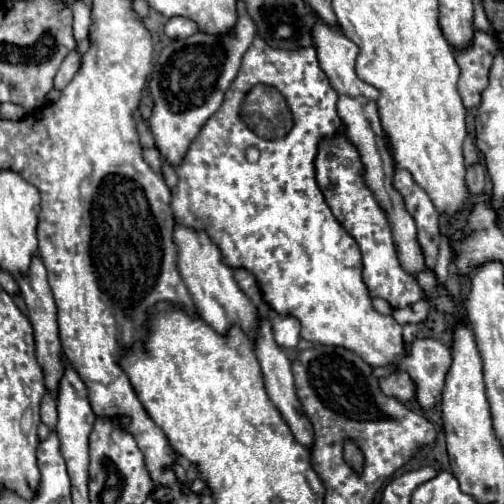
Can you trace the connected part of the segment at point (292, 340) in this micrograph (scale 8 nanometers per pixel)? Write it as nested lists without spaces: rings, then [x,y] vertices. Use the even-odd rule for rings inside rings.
[[[268,311],[268,319],[272,319],[272,333],[280,347],[296,347],[300,341],[300,321],[296,317],[276,315],[276,311]]]

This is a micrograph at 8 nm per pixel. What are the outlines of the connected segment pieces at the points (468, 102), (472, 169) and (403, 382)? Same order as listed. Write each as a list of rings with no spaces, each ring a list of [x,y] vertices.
[[[484,31],[474,33],[472,47],[466,51],[456,51],[456,63],[460,67],[460,97],[466,109],[480,105],[482,91],[488,87],[488,71],[492,67],[492,59],[496,57],[498,45],[492,35]]]
[[[474,163],[468,167],[468,173],[466,173],[466,183],[468,183],[468,189],[470,193],[478,195],[484,191],[484,181],[486,181],[486,171],[484,171],[484,165],[480,163]]]
[[[392,373],[388,377],[380,379],[380,389],[384,391],[384,395],[388,397],[396,397],[400,401],[408,401],[414,397],[414,383],[408,377],[408,373]]]

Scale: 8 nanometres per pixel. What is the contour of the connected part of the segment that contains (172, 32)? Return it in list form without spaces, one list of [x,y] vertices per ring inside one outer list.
[[[172,17],[172,19],[166,23],[164,31],[166,31],[166,35],[168,35],[172,41],[176,41],[176,39],[186,39],[188,35],[194,35],[194,33],[198,31],[198,27],[196,27],[190,19],[186,19],[186,17]]]

